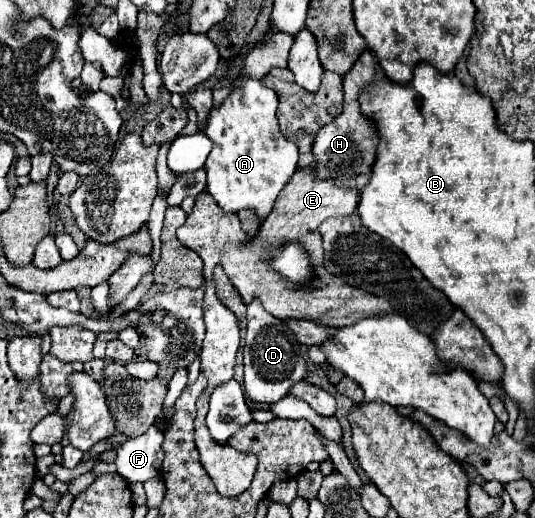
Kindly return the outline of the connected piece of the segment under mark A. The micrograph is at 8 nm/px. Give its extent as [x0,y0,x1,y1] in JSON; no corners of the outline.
[204,80,298,224]

